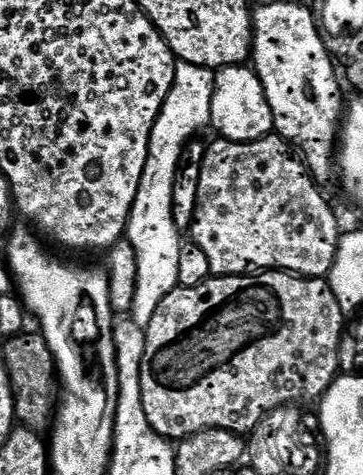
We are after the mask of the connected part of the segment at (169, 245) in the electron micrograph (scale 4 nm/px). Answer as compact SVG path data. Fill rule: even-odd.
M176 64L173 87L159 112L159 118L153 123L149 139L149 159L141 175L141 187L137 199L131 208L131 217L127 221L126 240L130 241L137 255L137 295L133 295L133 307L130 320L146 327L153 319L161 299L169 291L180 288L177 279L177 266L181 260L184 242L179 241L181 230L175 225L173 215L173 187L175 177L183 160L187 146L200 136L203 128L211 125L215 73L205 67Z

